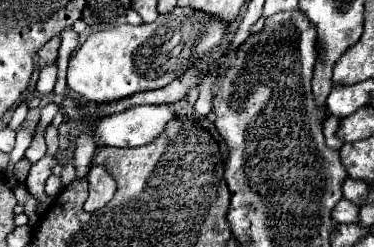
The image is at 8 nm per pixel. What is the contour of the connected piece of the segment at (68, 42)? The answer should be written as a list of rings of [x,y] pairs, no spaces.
[[[66,28],[62,34],[60,34],[60,48],[58,48],[58,78],[54,88],[54,92],[58,95],[64,95],[64,80],[66,80],[68,60],[70,60],[70,54],[74,54],[74,50],[78,48],[78,34],[72,30],[72,28]]]

